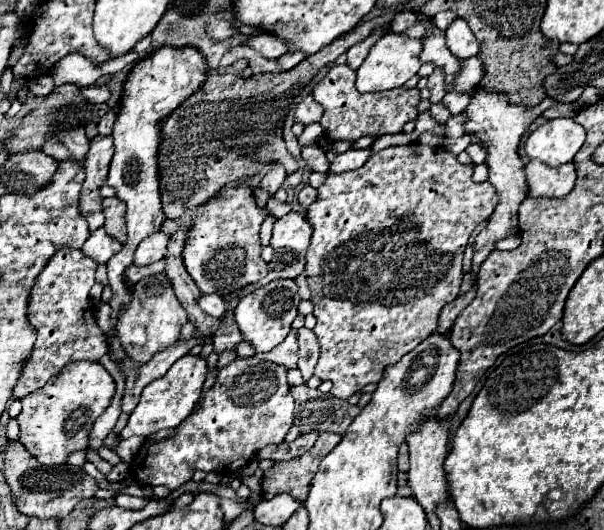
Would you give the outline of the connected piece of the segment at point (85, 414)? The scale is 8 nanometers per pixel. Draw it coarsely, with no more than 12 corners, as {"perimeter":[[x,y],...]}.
{"perimeter":[[70,362],[22,398],[18,440],[42,466],[88,450],[116,384]]}

